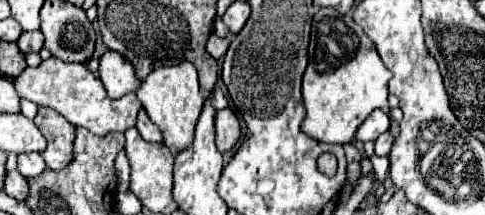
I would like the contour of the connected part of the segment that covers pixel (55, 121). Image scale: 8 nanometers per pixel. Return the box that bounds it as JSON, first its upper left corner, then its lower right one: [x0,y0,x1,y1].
[35,108,75,172]

